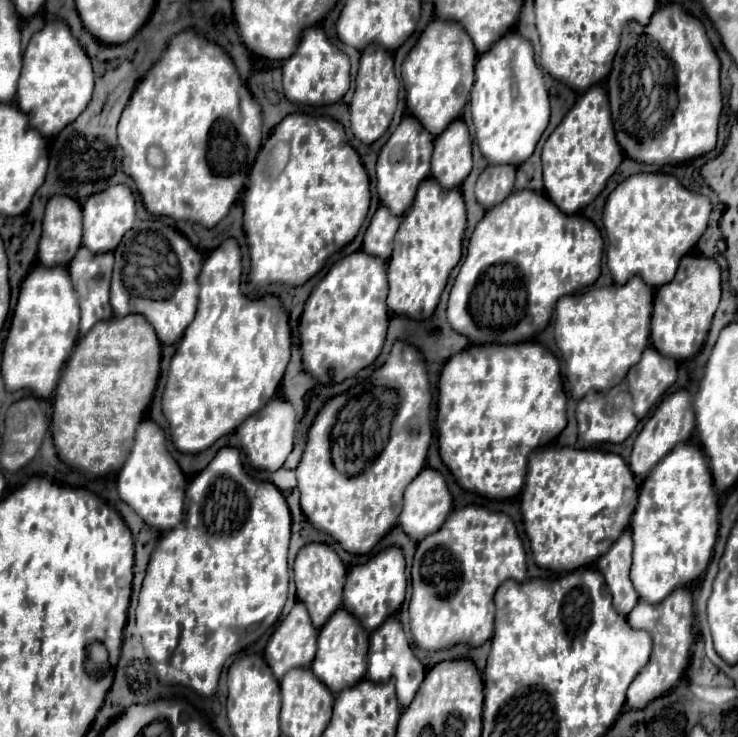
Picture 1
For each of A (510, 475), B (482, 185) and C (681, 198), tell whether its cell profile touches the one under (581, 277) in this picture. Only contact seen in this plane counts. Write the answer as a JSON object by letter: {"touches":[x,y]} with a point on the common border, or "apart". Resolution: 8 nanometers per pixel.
{"A":{"touches":[502,343]},"B":{"touches":[500,201]},"C":{"touches":[603,239]}}

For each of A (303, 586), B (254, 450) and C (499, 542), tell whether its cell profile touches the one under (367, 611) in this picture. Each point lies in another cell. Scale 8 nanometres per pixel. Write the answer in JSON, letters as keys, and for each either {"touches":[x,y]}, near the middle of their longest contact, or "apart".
{"A":{"touches":[343,586]},"B":"apart","C":{"touches":[408,584]}}

